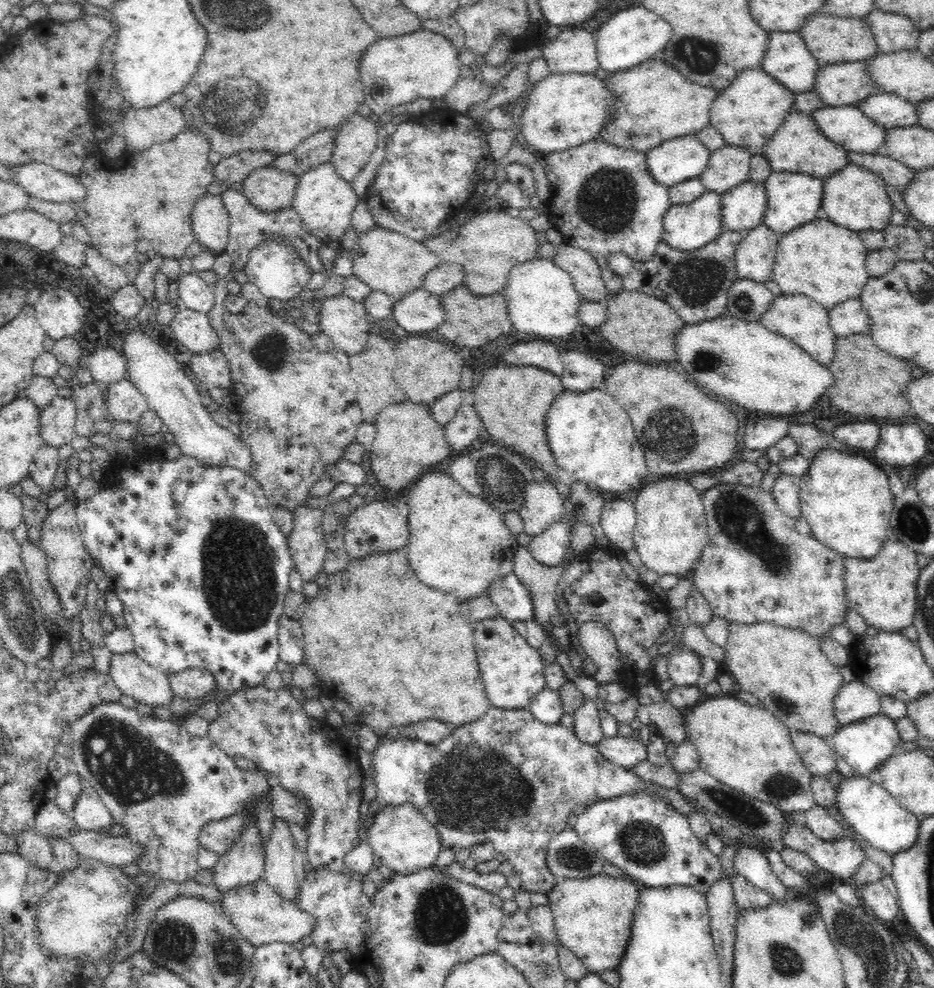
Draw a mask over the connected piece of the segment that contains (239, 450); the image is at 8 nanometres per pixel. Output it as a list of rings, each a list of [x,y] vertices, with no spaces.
[[[136,330],[125,336],[122,353],[127,358],[127,372],[130,382],[142,393],[147,401],[148,408],[153,410],[168,427],[169,432],[174,435],[175,444],[178,445],[182,455],[190,456],[202,465],[232,467],[248,473],[252,465],[252,452],[248,445],[242,443],[236,428],[222,428],[216,424],[212,414],[207,407],[200,402],[200,385],[195,381],[189,372],[182,369],[174,355],[160,345],[157,339],[150,337],[144,330]]]

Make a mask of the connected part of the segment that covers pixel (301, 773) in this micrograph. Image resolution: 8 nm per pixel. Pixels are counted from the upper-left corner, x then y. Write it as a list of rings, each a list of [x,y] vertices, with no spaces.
[[[263,684],[242,688],[227,700],[218,701],[218,716],[210,721],[207,736],[230,758],[248,758],[264,772],[276,776],[282,788],[303,800],[311,810],[305,826],[308,862],[314,869],[328,869],[341,873],[344,856],[360,844],[360,807],[362,804],[363,771],[355,749],[342,734],[337,734],[325,722],[309,716],[302,704],[292,695],[289,687],[268,689]]]

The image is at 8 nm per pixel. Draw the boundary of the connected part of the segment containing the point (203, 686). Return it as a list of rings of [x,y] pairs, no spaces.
[[[194,668],[169,675],[173,694],[193,701],[204,698],[215,689],[215,678],[206,670]]]

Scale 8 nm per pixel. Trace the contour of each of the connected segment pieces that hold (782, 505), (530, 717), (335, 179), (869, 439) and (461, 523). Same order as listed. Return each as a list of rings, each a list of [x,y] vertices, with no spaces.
[[[780,473],[776,478],[773,497],[778,503],[780,511],[794,520],[802,517],[800,506],[801,478]]]
[[[491,706],[478,720],[470,722],[470,724],[464,724],[458,728],[452,728],[450,734],[448,734],[446,738],[443,738],[438,744],[433,745],[420,739],[409,739],[400,735],[397,738],[391,738],[385,735],[379,738],[379,743],[370,757],[378,800],[384,802],[384,805],[398,806],[404,803],[413,804],[423,816],[426,817],[426,820],[430,821],[430,824],[433,824],[437,828],[443,848],[459,851],[462,850],[462,848],[470,848],[475,844],[492,843],[497,849],[497,852],[501,852],[505,860],[508,860],[508,862],[512,864],[513,874],[518,876],[521,880],[521,888],[530,893],[540,892],[542,894],[547,894],[554,886],[554,883],[559,879],[550,872],[546,864],[548,843],[555,834],[561,833],[567,827],[566,819],[573,813],[572,810],[574,810],[578,804],[584,804],[584,806],[589,807],[598,800],[616,798],[622,795],[633,795],[640,791],[646,791],[646,793],[650,793],[650,795],[654,795],[654,797],[666,801],[670,809],[674,809],[674,811],[686,816],[686,818],[694,811],[698,811],[698,813],[707,812],[706,810],[697,810],[694,804],[690,803],[689,799],[682,796],[676,788],[670,789],[659,786],[658,784],[644,782],[632,769],[622,768],[606,760],[594,745],[582,742],[582,740],[576,737],[572,729],[566,728],[560,723],[550,725],[542,724],[542,722],[534,718],[534,715],[527,708],[506,710]]]
[[[330,162],[322,163],[303,172],[291,206],[298,212],[304,230],[326,243],[337,242],[344,231],[351,226],[351,214],[362,196],[356,195],[350,182],[335,171]]]
[[[872,422],[842,424],[834,432],[834,438],[840,440],[845,448],[851,448],[862,454],[870,454],[876,449],[880,438],[880,426]]]
[[[431,469],[405,494],[410,532],[405,549],[421,584],[464,602],[487,594],[494,580],[513,572],[515,548],[519,544],[516,535],[506,527],[503,514],[482,498],[464,491],[448,472]]]

